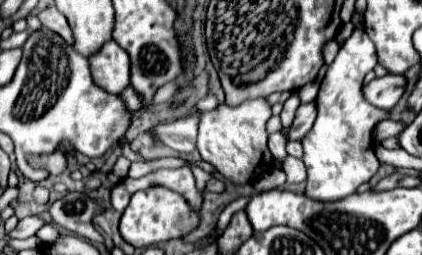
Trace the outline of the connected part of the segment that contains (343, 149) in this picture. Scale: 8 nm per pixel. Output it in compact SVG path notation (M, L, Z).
M357 27L353 35L341 47L337 59L329 65L321 89L317 95L317 121L313 131L303 139L303 161L307 165L307 191L305 195L321 201L343 199L357 191L361 183L367 183L379 169L379 159L373 151L373 129L389 113L369 105L363 97L363 80L377 65L375 45L363 27Z

